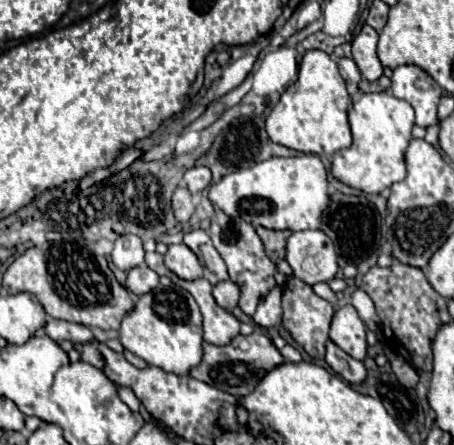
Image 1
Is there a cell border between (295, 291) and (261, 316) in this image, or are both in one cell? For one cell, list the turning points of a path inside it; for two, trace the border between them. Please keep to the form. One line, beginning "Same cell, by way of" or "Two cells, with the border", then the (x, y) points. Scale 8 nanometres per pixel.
Two cells, with the border (280, 328), (283, 314), (282, 294), (284, 286)

